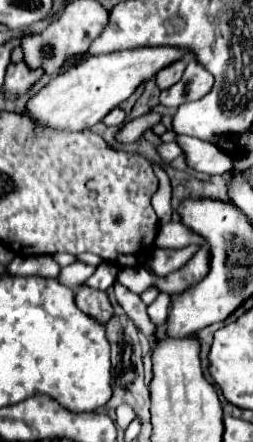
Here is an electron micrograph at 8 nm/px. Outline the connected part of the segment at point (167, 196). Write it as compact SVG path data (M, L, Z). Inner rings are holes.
M152 165L154 173L159 180L158 190L152 196L151 204L159 216L160 224L169 222L172 218L172 207L171 207L171 193L172 187L170 180L160 165Z

